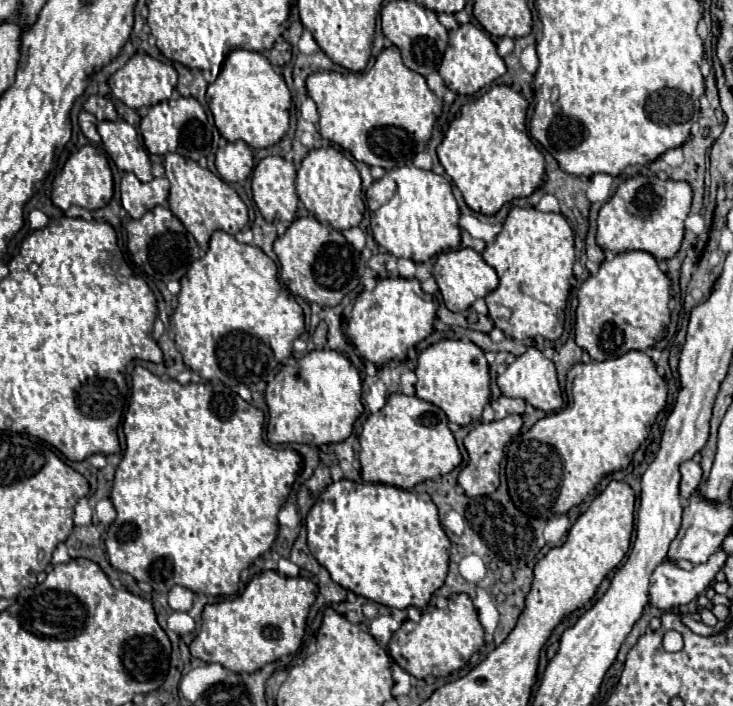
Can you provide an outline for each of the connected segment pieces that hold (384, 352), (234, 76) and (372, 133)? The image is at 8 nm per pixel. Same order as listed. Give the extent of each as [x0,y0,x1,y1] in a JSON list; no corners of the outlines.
[[345,278,436,366],[206,50,292,148],[306,46,442,170]]

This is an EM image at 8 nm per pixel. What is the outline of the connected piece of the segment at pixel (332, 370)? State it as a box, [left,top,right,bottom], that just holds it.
[266,350,364,444]

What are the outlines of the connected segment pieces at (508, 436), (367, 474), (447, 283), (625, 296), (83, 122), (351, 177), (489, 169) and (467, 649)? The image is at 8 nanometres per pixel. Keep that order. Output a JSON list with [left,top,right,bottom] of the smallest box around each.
[[458,414,522,496],[360,394,462,488],[434,248,498,312],[576,250,670,362],[78,112,100,144],[296,146,366,230],[438,84,546,216],[390,594,484,678]]

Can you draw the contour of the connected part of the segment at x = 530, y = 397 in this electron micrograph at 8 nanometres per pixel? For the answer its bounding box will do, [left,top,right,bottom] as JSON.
[498,348,564,412]

